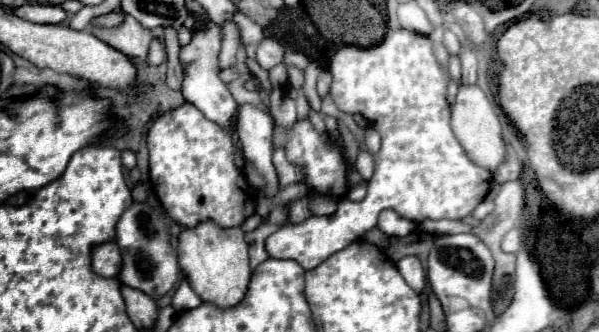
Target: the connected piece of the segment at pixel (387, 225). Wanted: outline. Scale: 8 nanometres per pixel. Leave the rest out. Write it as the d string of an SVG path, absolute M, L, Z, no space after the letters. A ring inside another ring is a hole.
M385 209L385 211L379 213L379 223L377 223L377 227L379 227L385 235L389 235L389 237L405 237L405 235L409 235L409 233L415 229L415 223L409 221L409 219L399 217L399 215L397 215L395 211L391 211L391 209Z

